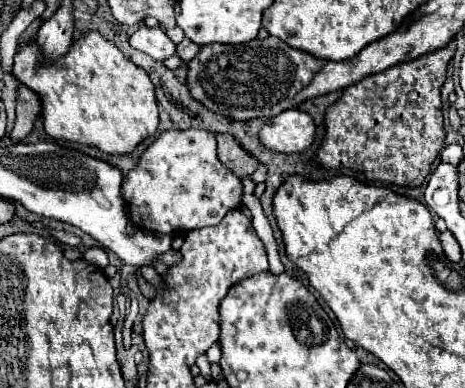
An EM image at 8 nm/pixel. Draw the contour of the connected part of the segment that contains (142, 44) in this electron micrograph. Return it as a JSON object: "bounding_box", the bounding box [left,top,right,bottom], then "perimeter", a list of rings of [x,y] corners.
{"bounding_box":[129,26,175,62],"perimeter":[[[143,26],[129,38],[129,44],[135,50],[149,54],[153,60],[159,60],[159,62],[163,62],[165,58],[175,54],[175,44],[171,42],[171,38],[161,28]]]}

